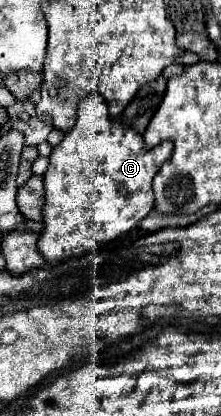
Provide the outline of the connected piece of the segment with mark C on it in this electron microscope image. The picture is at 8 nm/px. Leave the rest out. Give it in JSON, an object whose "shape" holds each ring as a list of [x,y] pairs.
{"shape":[[[92,93],[82,99],[78,105],[76,125],[66,133],[60,145],[56,145],[50,153],[50,165],[44,173],[44,189],[46,189],[46,205],[44,205],[44,233],[38,241],[38,251],[48,261],[62,261],[81,256],[84,252],[92,252],[99,247],[128,233],[142,221],[150,209],[154,207],[152,179],[158,173],[160,165],[172,155],[172,143],[162,141],[154,149],[144,147],[142,135],[138,135],[132,127],[110,119],[106,101],[102,95]]]}

